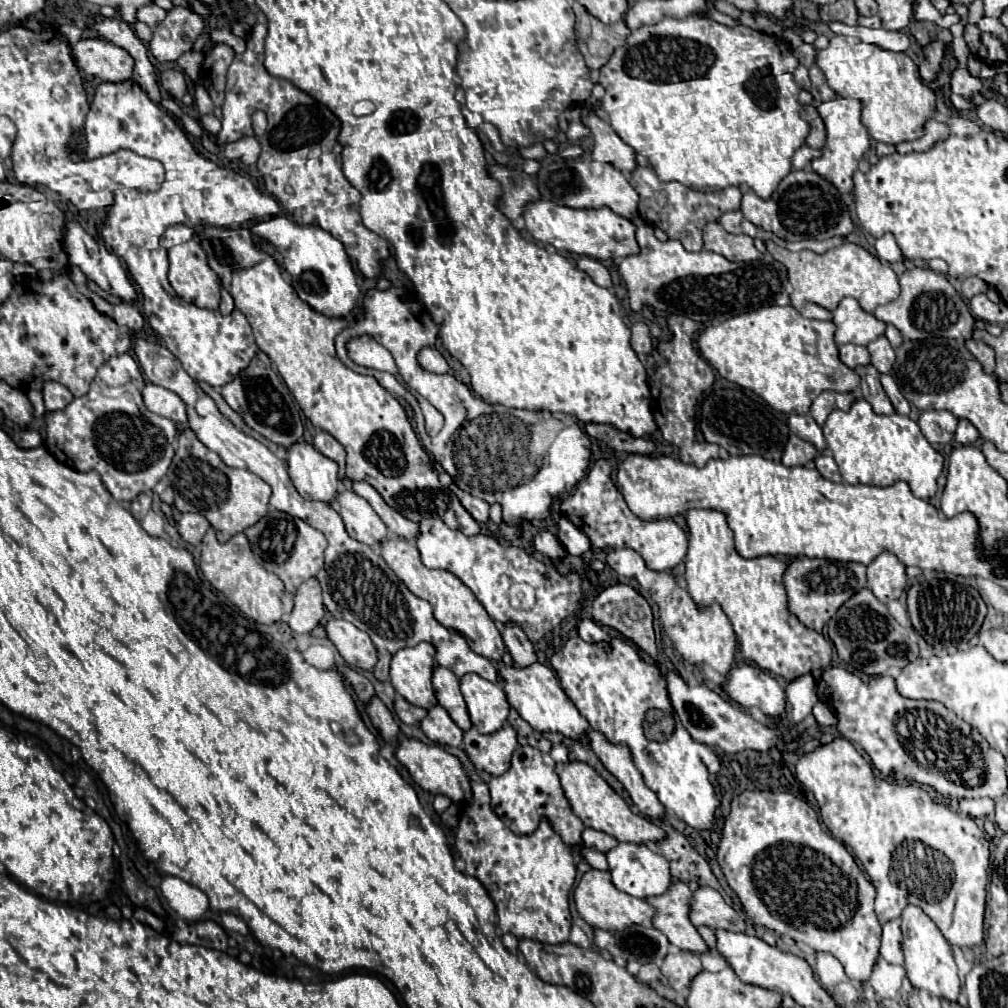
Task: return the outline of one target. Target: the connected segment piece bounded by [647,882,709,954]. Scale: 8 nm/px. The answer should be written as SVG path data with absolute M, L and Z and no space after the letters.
M673 882L663 896L647 898L647 902L657 910L653 926L661 930L673 946L693 954L703 954L709 950L705 940L689 920L693 892L685 882Z

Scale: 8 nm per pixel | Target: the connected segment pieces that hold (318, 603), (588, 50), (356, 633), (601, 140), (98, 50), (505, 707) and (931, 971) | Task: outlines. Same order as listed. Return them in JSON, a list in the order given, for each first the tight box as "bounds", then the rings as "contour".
[{"bounds":[289,578,325,634],"contour":[[[309,578],[295,592],[295,606],[293,612],[289,614],[289,626],[299,634],[313,632],[319,626],[323,614],[325,606],[321,586],[315,578]]]},{"bounds":[573,2,629,70],"contour":[[[573,2],[573,12],[577,18],[575,24],[577,46],[591,70],[601,68],[609,60],[613,50],[625,44],[625,38],[629,36],[629,28],[625,28],[623,22],[615,24],[613,28],[603,24],[595,16],[591,16],[579,2]]]},{"bounds":[325,618,377,672],"contour":[[[337,618],[329,620],[325,630],[329,640],[335,644],[335,648],[349,666],[373,672],[377,664],[377,648],[373,646],[367,632],[359,630],[347,620],[337,620]]]},{"bounds":[587,112,637,172],"contour":[[[591,112],[587,124],[595,138],[593,160],[613,164],[621,172],[633,172],[637,168],[633,148],[629,148],[629,144],[625,144],[605,120],[601,120],[595,112]]]},{"bounds":[71,38,133,82],"contour":[[[83,38],[71,50],[83,72],[99,76],[105,82],[123,82],[133,74],[133,58],[129,52],[107,40]]]},{"bounds":[461,674,511,734],"contour":[[[465,674],[461,678],[461,692],[467,702],[471,722],[481,734],[491,734],[503,728],[511,706],[497,682],[489,682],[479,674]]]},{"bounds":[901,904,959,1000],"contour":[[[909,904],[905,906],[901,914],[901,930],[903,930],[903,950],[905,950],[905,970],[915,988],[927,990],[931,996],[945,998],[945,1000],[957,1000],[959,996],[959,974],[957,974],[957,964],[953,960],[953,952],[945,936],[941,936],[941,930],[921,908]]]}]

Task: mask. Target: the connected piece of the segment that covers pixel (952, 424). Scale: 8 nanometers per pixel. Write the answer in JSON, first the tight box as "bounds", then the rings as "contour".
{"bounds":[917,410,959,444],"contour":[[[925,410],[917,422],[931,444],[947,444],[953,440],[959,420],[945,410]]]}

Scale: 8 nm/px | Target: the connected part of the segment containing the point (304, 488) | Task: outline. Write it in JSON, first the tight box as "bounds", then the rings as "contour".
{"bounds":[287,442,337,502],"contour":[[[307,442],[287,448],[287,470],[293,486],[305,500],[331,502],[337,496],[337,464]]]}

